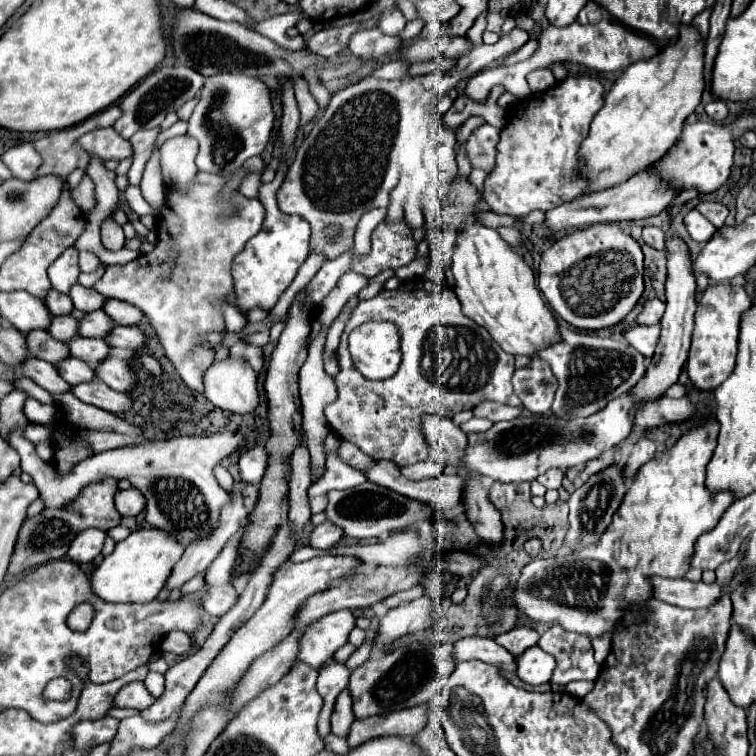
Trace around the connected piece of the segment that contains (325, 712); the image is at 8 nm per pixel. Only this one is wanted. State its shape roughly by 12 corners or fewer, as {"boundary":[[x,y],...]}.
{"boundary":[[343,664],[319,670],[317,692],[325,700],[319,736],[329,734],[329,718],[351,672]]}

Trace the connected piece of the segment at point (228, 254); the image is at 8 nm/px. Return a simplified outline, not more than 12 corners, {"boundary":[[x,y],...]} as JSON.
{"boundary":[[199,172],[155,214],[159,244],[93,288],[153,324],[183,382],[205,390],[233,256],[265,208]]}

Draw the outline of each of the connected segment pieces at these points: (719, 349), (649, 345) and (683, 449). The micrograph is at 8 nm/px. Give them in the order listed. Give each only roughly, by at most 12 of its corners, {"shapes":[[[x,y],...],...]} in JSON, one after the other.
{"shapes":[[[711,284],[695,312],[687,372],[717,388],[733,372],[753,294]],[[633,326],[627,342],[651,358],[661,326]],[[709,420],[643,464],[597,546],[535,560],[519,612],[589,640],[685,578],[711,498]]]}

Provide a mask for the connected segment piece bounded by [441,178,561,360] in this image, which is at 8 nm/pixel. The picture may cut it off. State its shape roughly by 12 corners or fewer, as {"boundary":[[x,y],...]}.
{"boundary":[[451,182],[441,244],[465,316],[507,354],[561,342],[525,260]]}

